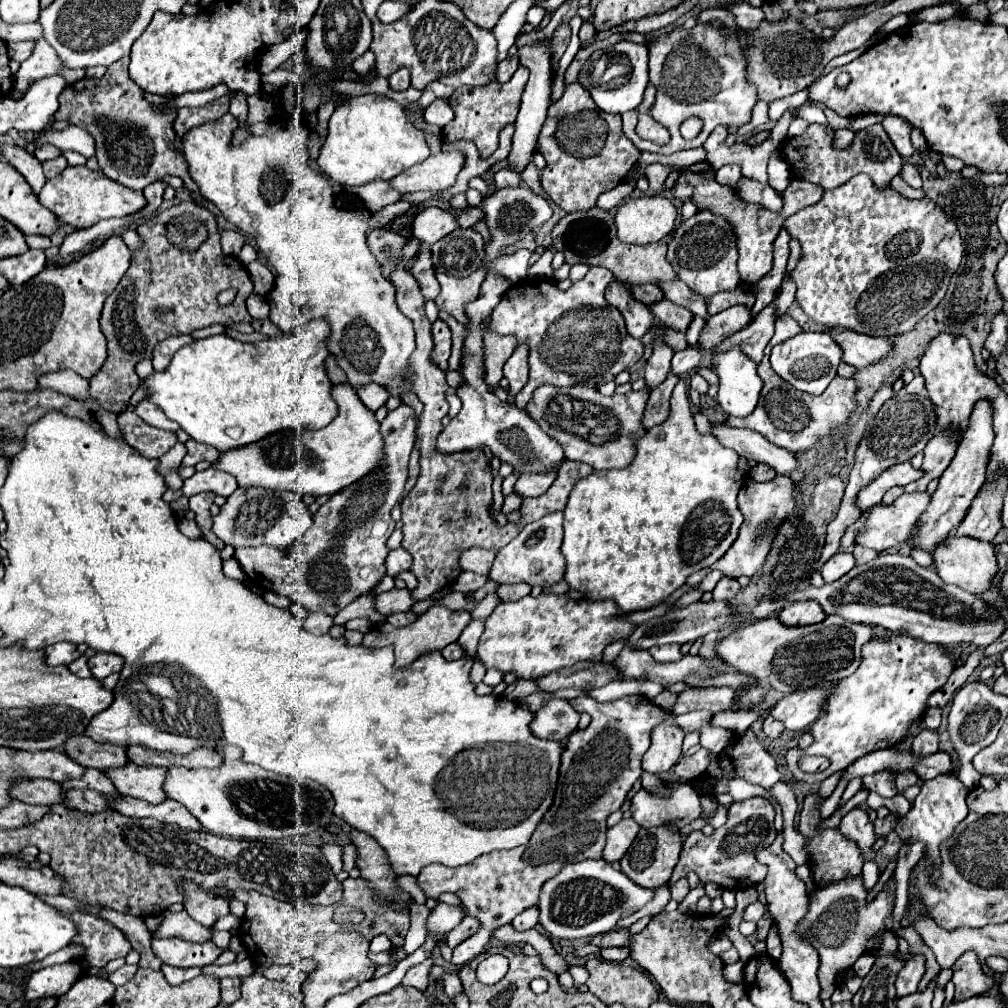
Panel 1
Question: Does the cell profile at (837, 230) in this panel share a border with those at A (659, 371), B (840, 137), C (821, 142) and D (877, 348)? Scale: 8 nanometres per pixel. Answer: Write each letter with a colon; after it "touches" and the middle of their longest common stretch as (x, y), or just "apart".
A: apart
B: apart
C: touches (857, 174)
D: touches (861, 332)

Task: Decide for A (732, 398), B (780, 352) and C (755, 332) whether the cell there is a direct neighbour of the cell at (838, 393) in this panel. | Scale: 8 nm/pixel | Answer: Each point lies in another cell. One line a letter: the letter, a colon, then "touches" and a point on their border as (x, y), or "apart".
A: touches (758, 399)
B: touches (787, 381)
C: touches (768, 341)

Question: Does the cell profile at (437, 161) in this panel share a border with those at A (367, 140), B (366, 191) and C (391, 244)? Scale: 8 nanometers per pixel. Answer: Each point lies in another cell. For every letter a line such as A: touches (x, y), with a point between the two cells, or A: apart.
A: touches (410, 167)
B: touches (395, 188)
C: apart

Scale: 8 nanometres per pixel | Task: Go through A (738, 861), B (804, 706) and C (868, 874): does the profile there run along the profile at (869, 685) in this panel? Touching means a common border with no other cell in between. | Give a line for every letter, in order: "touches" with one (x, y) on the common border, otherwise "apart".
A: apart
B: touches (822, 709)
C: apart

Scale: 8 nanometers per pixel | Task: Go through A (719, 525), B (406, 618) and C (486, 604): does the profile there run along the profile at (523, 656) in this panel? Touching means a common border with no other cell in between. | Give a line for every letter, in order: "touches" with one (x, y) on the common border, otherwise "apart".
A: touches (609, 599)
B: apart
C: touches (492, 611)

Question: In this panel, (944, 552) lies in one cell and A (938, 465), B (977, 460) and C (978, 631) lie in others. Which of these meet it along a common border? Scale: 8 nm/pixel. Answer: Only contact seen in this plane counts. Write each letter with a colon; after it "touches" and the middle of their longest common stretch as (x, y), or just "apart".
A: apart
B: touches (943, 542)
C: touches (953, 583)

